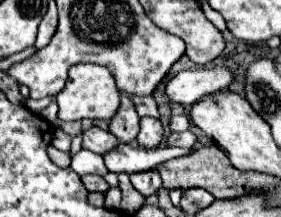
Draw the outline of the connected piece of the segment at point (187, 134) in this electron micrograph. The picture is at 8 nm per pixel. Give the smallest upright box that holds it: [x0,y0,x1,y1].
[168,131,198,147]

